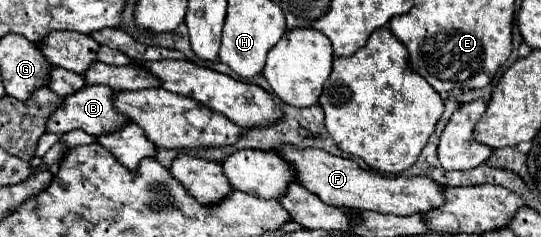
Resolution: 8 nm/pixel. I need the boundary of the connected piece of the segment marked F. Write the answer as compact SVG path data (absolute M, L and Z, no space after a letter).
M276 150L286 162L296 168L296 182L312 190L320 200L332 206L346 206L352 210L372 210L380 214L410 216L416 212L428 212L442 206L444 186L430 176L384 176L376 170L364 170L354 160L338 158L322 150Z

